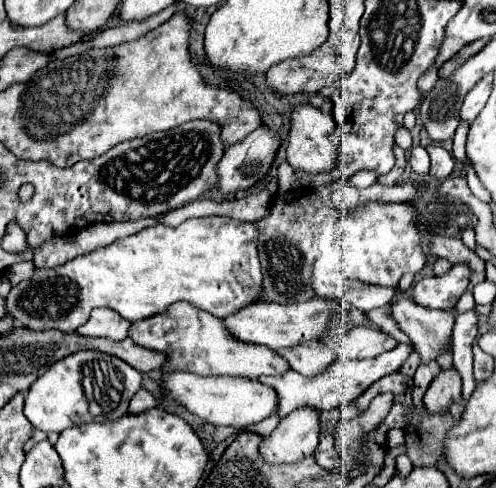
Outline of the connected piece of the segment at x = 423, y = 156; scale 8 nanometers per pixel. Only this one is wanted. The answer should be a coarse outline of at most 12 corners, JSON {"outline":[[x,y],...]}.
{"outline":[[422,146],[410,150],[410,166],[428,176],[430,158]]}

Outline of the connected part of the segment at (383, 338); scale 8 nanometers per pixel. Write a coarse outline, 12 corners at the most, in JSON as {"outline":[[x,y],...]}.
{"outline":[[354,326],[338,342],[342,358],[372,358],[398,342]]}

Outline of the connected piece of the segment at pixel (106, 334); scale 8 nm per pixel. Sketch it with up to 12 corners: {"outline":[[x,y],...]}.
{"outline":[[94,308],[76,332],[124,340],[130,322],[110,308]]}

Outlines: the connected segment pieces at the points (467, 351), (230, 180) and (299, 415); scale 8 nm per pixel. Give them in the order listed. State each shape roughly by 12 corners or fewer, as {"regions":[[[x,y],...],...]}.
{"regions":[[[474,310],[454,324],[454,366],[462,378],[462,400],[470,400],[472,344],[478,334]],[[260,126],[226,148],[216,188],[228,196],[262,182],[280,138]],[[298,408],[264,438],[270,464],[312,456],[320,412]]]}

